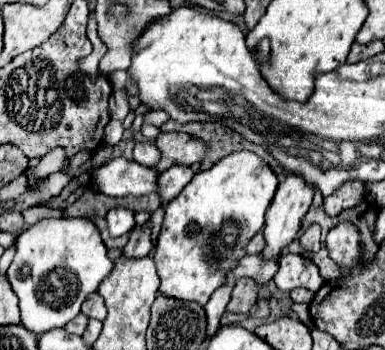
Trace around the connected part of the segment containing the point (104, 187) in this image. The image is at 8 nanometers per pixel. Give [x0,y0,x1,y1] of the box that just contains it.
[91,158,157,196]

